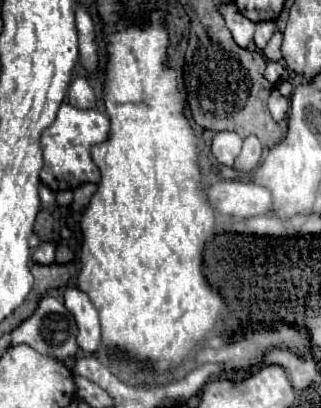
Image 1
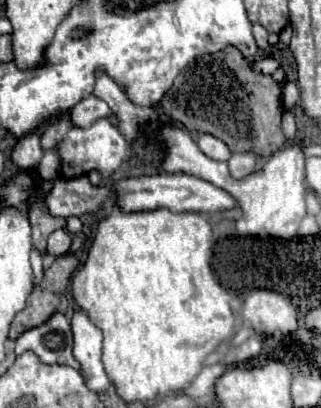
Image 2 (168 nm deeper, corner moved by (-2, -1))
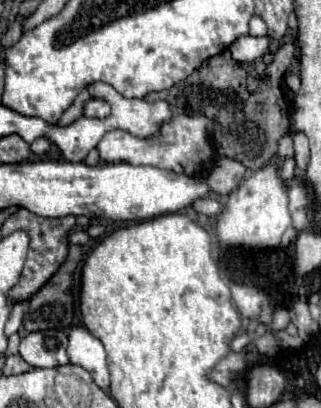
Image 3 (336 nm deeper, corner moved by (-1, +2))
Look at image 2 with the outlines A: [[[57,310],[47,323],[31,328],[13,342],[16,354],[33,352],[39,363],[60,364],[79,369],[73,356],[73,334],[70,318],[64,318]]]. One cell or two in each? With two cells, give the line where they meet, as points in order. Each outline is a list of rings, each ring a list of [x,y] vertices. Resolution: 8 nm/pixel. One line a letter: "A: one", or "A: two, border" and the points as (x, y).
A: one

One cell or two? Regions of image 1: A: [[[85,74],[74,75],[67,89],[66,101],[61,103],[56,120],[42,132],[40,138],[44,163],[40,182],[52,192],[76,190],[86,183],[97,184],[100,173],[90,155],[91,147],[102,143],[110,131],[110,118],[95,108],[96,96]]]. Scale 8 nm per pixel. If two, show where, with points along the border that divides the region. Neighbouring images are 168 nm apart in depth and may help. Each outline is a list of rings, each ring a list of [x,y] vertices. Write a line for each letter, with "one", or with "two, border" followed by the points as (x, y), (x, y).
A: two, border (66, 101), (78, 108), (94, 108)

